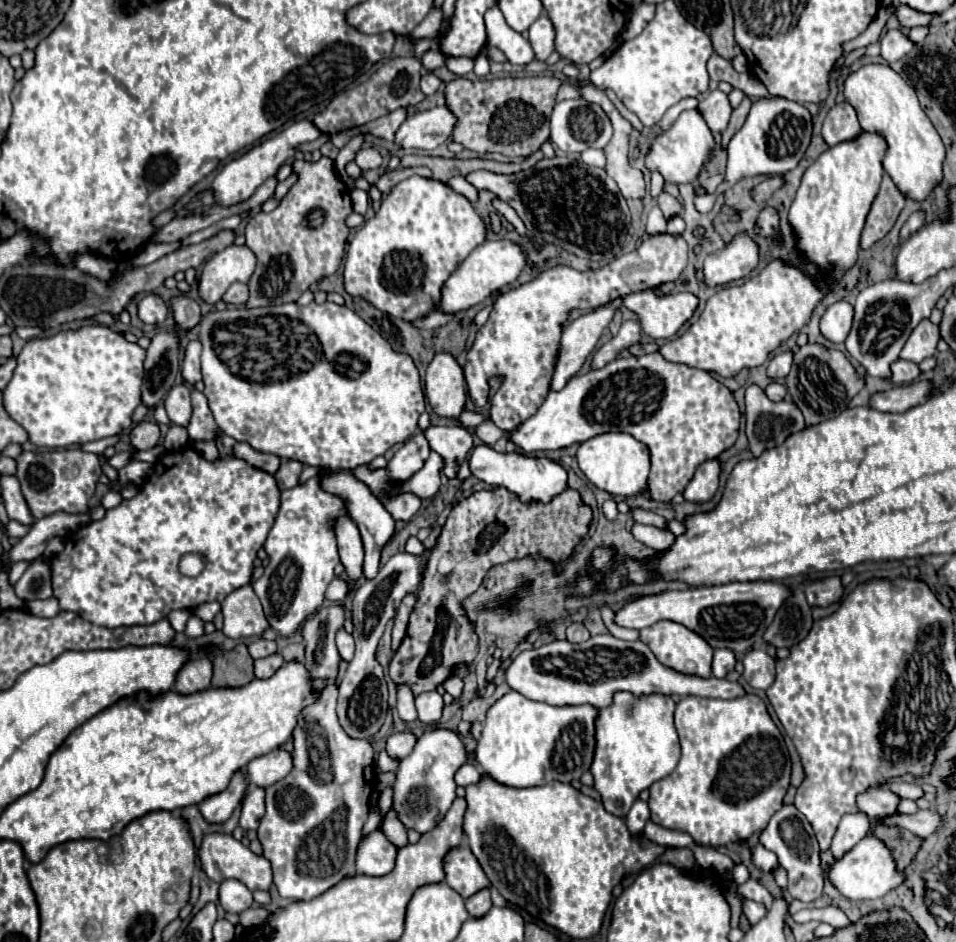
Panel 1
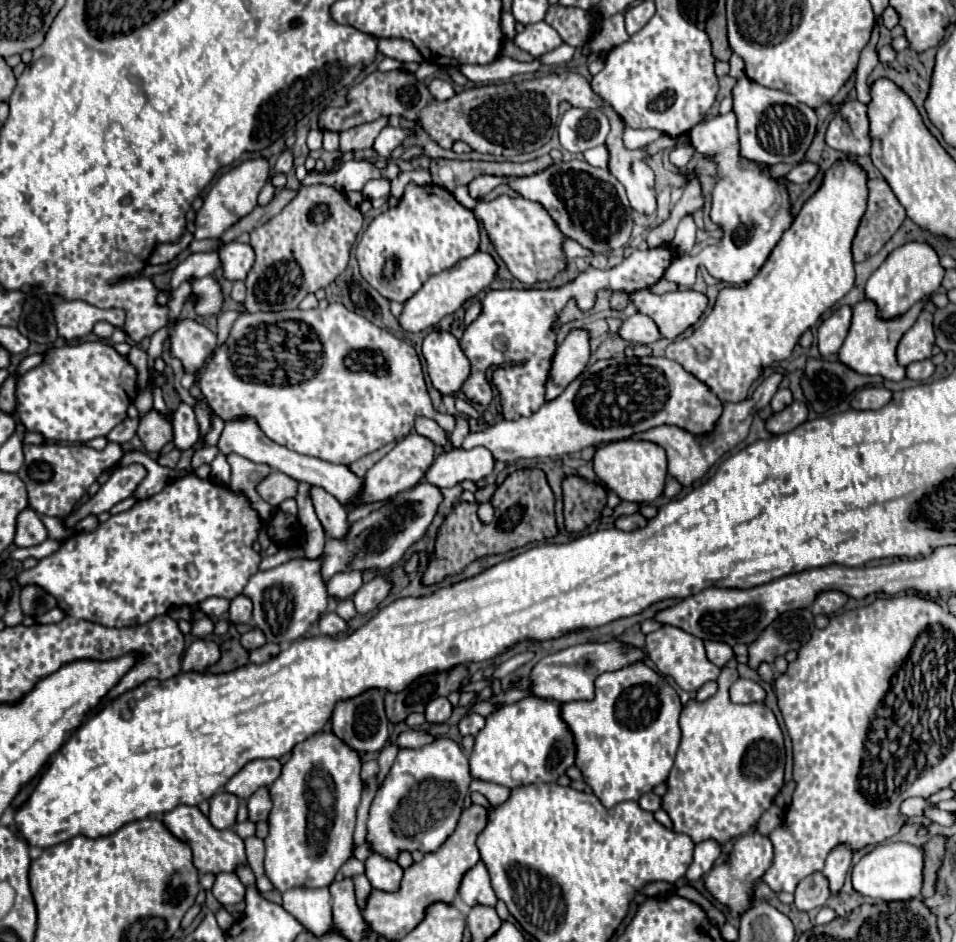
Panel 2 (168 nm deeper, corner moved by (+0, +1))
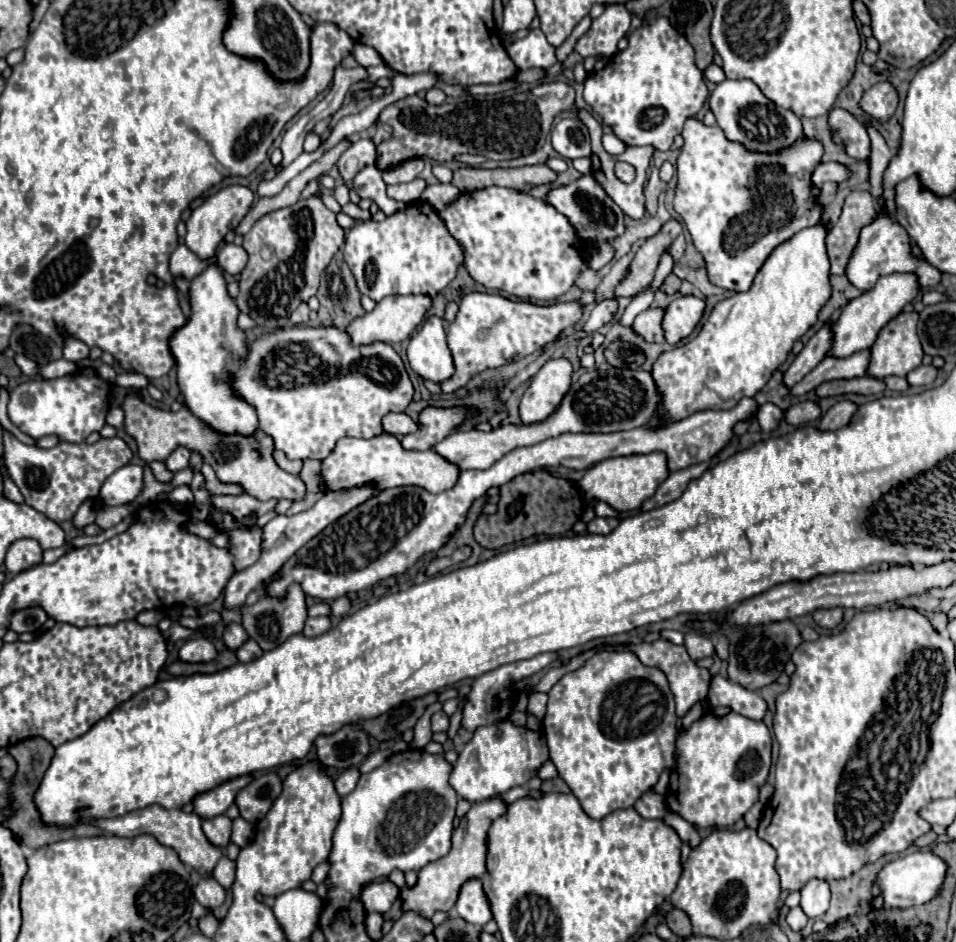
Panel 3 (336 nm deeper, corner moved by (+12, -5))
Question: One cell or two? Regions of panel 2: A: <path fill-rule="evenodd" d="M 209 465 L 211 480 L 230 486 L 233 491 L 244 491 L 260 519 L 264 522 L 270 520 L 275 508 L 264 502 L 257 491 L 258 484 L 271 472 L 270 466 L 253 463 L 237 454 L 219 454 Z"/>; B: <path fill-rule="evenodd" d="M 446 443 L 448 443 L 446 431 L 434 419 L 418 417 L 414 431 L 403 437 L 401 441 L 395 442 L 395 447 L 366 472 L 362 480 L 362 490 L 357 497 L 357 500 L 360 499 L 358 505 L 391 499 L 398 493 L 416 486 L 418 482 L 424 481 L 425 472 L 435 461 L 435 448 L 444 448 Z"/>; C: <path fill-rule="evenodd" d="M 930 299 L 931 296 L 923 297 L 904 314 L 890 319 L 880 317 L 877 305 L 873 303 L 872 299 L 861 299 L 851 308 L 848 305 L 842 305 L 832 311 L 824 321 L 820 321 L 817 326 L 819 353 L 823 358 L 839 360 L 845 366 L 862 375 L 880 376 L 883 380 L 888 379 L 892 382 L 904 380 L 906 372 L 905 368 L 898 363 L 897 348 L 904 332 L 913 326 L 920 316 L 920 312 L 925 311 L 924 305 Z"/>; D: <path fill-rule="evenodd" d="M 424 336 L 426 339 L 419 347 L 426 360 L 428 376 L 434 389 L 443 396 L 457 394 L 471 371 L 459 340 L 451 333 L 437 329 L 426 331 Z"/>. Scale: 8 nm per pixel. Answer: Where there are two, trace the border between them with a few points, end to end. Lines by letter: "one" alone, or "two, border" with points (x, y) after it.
A: two, border (227, 456), (226, 459), (230, 468), (229, 485)
B: two, border (414, 432), (425, 436), (435, 447)
C: two, border (851, 307), (852, 316), (850, 324), (835, 357)
D: one

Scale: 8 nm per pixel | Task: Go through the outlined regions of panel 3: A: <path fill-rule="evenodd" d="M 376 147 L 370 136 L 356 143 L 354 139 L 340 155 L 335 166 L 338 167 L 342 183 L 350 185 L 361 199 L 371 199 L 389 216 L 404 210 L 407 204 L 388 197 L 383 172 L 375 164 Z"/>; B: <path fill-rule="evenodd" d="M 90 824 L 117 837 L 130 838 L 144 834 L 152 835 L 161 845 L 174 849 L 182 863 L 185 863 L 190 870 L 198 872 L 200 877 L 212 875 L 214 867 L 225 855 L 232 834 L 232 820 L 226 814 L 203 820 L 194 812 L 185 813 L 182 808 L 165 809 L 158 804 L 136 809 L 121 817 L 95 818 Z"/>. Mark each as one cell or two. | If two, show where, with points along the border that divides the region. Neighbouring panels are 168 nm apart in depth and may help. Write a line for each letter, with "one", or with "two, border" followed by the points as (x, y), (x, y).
A: two, border (374, 164), (365, 166), (351, 180), (350, 184)
B: two, border (203, 820), (200, 826), (203, 834), (215, 846), (225, 849)

